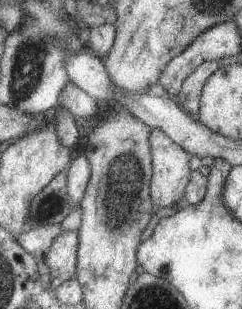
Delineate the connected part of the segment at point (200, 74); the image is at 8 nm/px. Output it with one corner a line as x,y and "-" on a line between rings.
219,60
204,61
184,82
180,94
176,97
186,111
188,111
195,119
200,112
201,94
204,83
216,72
220,67

